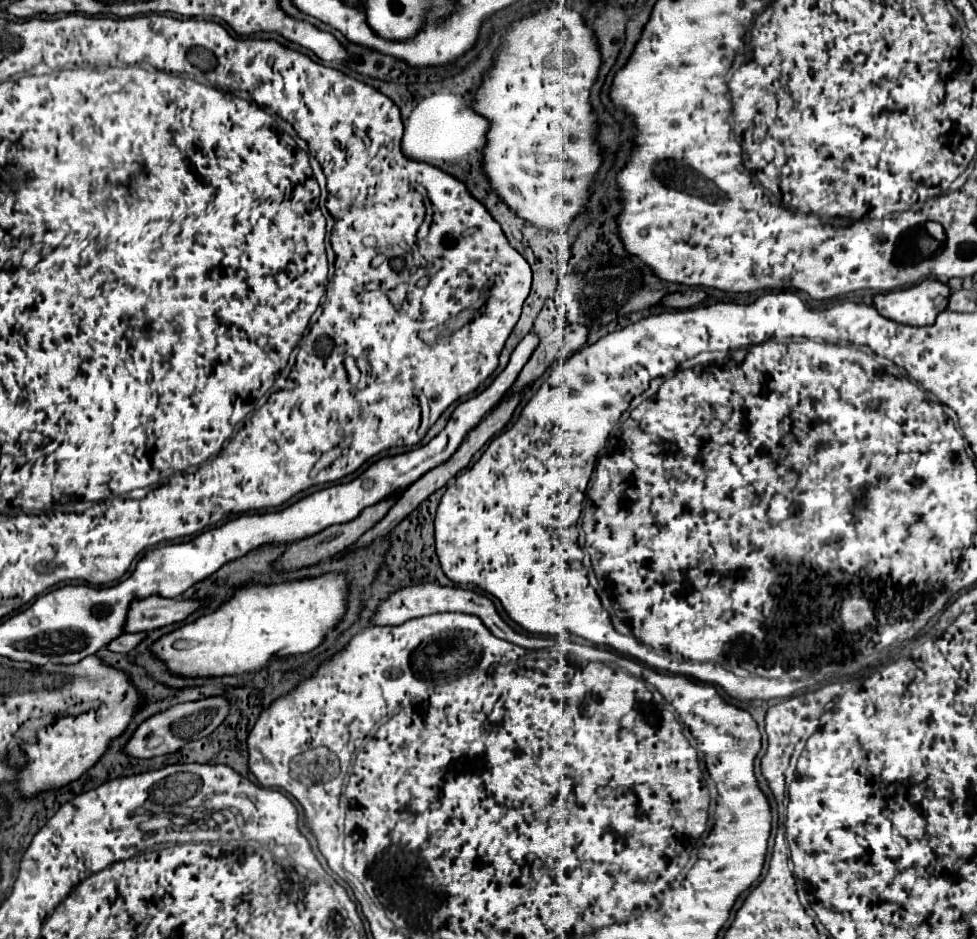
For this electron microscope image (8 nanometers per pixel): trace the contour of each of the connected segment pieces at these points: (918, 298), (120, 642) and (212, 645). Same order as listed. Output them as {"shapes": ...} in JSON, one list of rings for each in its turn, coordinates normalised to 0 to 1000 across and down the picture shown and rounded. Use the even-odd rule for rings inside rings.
{"shapes":[[[[946,298],[933,307],[899,313],[895,326],[903,337],[929,347],[952,347],[970,328],[972,307],[960,298]]],[[[141,673],[141,675],[125,675],[125,677],[121,677],[119,682],[115,682],[113,686],[111,686],[111,692],[115,692],[115,694],[125,694],[125,696],[131,696],[133,692],[137,692],[145,682],[149,679],[149,675],[145,673]]],[[[336,611],[321,618],[295,620],[285,624],[254,624],[244,628],[235,641],[221,652],[186,667],[178,675],[156,686],[156,694],[170,703],[174,716],[188,720],[225,720],[260,716],[276,705],[278,699],[317,694],[332,675],[350,658],[354,645],[354,616]],[[180,682],[192,682],[192,690],[180,692]]]]}

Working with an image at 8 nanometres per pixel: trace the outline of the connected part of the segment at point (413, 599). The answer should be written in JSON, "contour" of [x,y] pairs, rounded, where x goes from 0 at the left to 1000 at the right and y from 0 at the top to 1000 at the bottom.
{"contour":[[[436,620],[436,622],[426,622],[426,624],[416,624],[416,626],[407,626],[403,628],[383,652],[379,665],[381,667],[407,667],[416,660],[422,660],[422,658],[430,658],[430,656],[438,656],[438,654],[446,654],[446,652],[475,652],[475,654],[485,654],[489,656],[495,667],[510,679],[514,682],[520,682],[520,684],[526,684],[528,688],[534,688],[534,690],[540,690],[540,692],[553,692],[553,690],[565,690],[571,682],[569,679],[555,679],[555,677],[538,677],[538,675],[530,675],[526,673],[520,665],[516,665],[516,660],[510,656],[506,643],[485,630],[485,628],[479,628],[479,626],[467,626],[467,624],[450,624],[450,622],[442,622],[442,620]]]}

